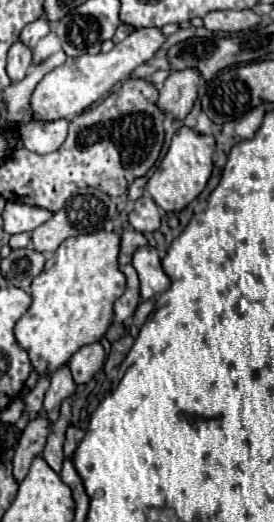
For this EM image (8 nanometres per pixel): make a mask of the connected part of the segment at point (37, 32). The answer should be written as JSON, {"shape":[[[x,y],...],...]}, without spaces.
{"shape":[[[37,18],[33,22],[29,22],[23,32],[21,32],[21,40],[29,46],[29,48],[35,48],[35,44],[49,34],[49,20],[47,18]]]}

